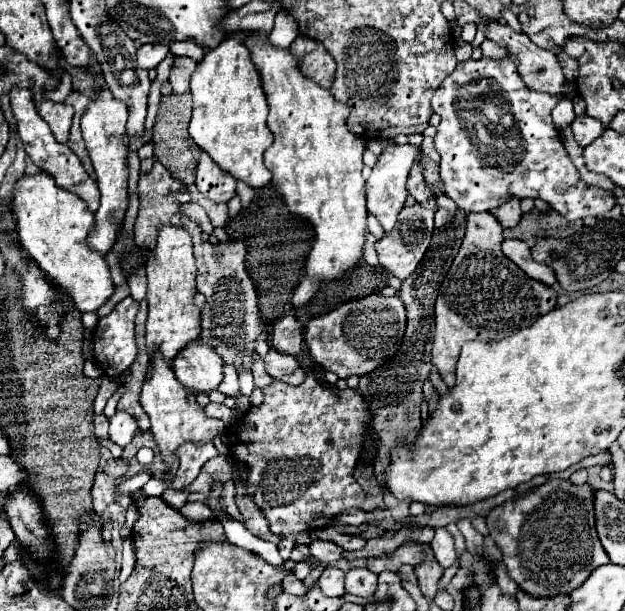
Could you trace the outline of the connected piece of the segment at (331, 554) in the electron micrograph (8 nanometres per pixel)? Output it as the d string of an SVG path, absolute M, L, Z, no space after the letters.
M315 539L311 545L309 545L309 553L313 557L317 557L319 561L325 561L325 563L333 563L333 561L339 561L343 557L343 549L333 543L333 541L321 541L321 539Z

